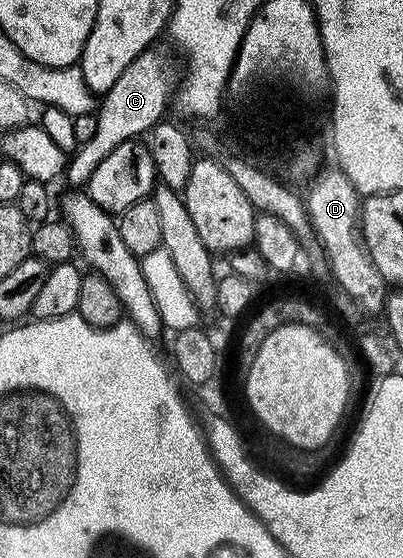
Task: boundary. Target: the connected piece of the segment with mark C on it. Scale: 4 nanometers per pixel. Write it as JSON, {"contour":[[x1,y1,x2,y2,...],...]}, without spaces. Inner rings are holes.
{"contour":[[149,49,134,57,134,61,126,65,122,77,118,77,118,81,114,81,114,85,103,92,95,112,98,126,94,129,94,138,79,144,67,160,66,180,69,188,83,188,90,177,94,177,94,169,98,169,98,165,102,165,102,161,106,161,106,157,118,149,118,145,147,136,150,128,165,118,164,110,168,103,170,107,178,87,178,71,176,75,176,67,166,52,156,50]]}

